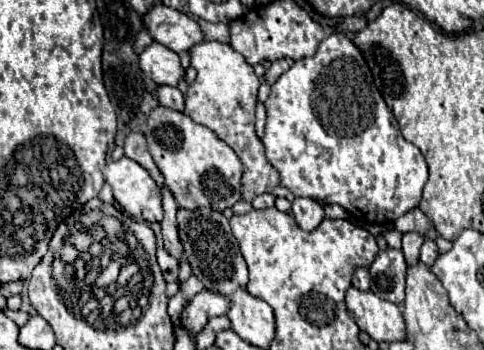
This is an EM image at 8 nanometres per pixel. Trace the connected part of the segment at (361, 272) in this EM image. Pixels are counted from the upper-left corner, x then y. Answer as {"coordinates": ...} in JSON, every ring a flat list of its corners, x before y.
{"coordinates":[[358,267,358,269,354,271,352,285,354,285,354,287,358,287,358,289,362,289,362,291,370,289,370,275,368,275,368,269,364,269,364,267]]}

